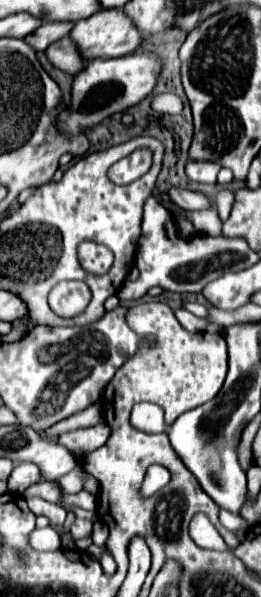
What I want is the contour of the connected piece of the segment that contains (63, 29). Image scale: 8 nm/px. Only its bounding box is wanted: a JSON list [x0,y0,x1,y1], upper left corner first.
[24,21,74,51]

